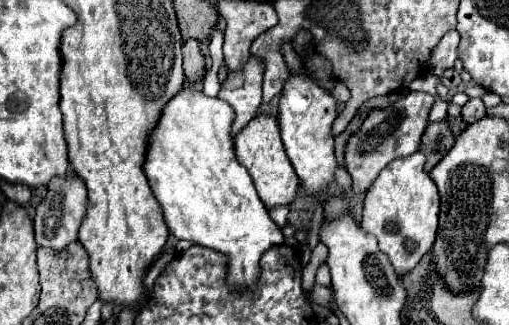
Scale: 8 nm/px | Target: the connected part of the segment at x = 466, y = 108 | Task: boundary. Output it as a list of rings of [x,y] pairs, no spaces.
[[[469,99],[465,105],[463,105],[463,111],[461,111],[461,117],[463,121],[467,123],[475,123],[479,119],[483,119],[487,115],[487,109],[483,105],[481,99]]]

